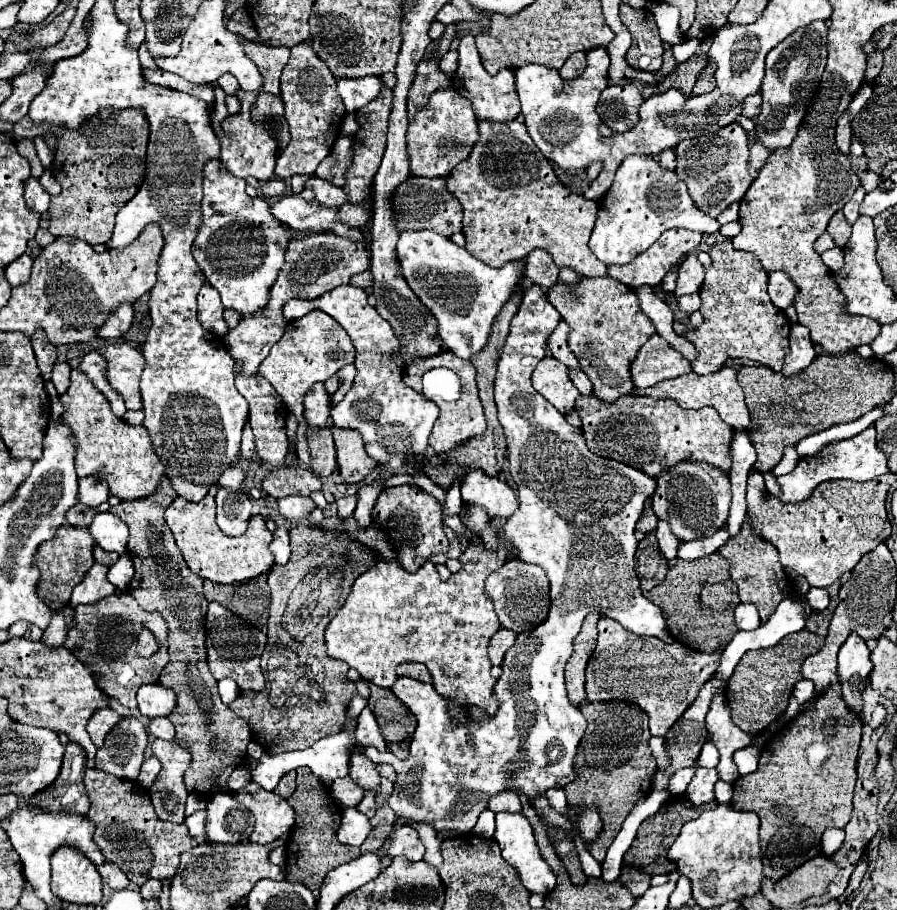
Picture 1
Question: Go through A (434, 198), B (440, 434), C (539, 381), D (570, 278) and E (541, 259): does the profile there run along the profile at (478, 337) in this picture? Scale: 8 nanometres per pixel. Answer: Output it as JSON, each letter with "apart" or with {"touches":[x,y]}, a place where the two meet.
{"A":{"touches":[425,229]},"B":{"touches":[457,355]},"C":"apart","D":"apart","E":{"touches":[525,269]}}

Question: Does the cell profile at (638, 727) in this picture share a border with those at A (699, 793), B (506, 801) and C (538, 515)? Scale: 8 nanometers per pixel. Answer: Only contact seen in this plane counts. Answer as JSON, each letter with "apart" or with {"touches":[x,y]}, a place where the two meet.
{"A":"apart","B":"apart","C":{"touches":[578,745]}}

